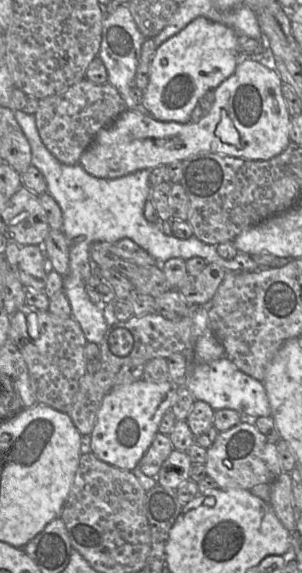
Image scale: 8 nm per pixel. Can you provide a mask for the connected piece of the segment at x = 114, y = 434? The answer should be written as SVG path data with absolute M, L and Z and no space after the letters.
M139 379L133 383L114 386L100 405L91 433L92 453L101 461L122 470L133 471L159 432L164 414L171 410L177 386L170 380L149 382Z

